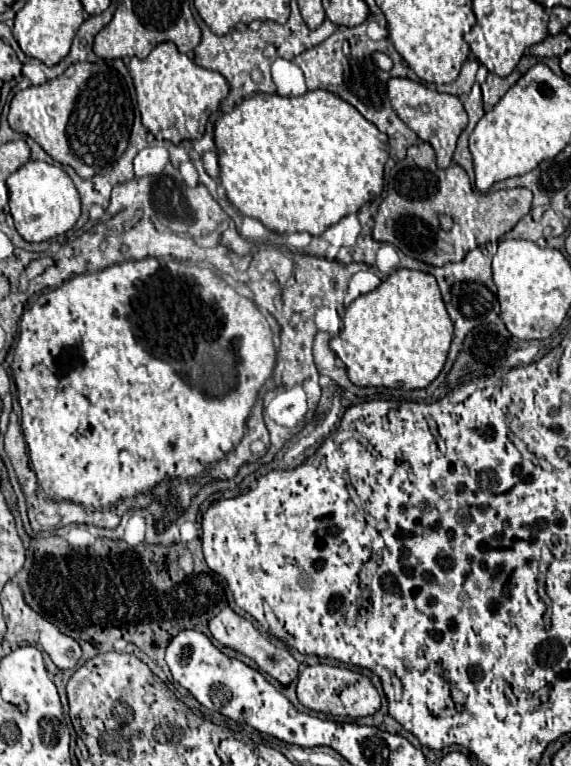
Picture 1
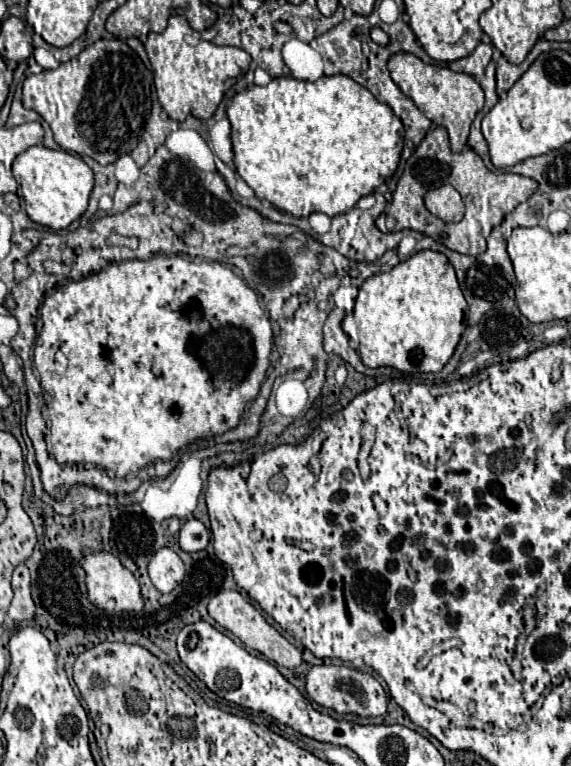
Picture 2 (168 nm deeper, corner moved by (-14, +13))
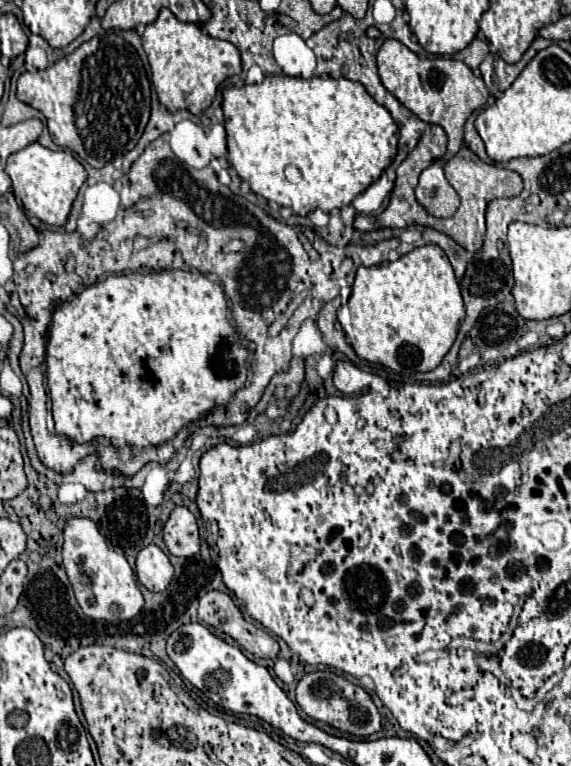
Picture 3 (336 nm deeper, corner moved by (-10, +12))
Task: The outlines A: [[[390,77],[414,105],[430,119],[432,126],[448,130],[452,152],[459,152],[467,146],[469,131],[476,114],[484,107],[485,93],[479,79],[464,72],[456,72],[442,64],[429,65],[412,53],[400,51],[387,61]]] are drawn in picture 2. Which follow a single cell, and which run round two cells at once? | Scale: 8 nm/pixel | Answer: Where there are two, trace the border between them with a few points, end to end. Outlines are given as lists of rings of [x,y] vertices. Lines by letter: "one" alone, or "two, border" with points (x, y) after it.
A: one

